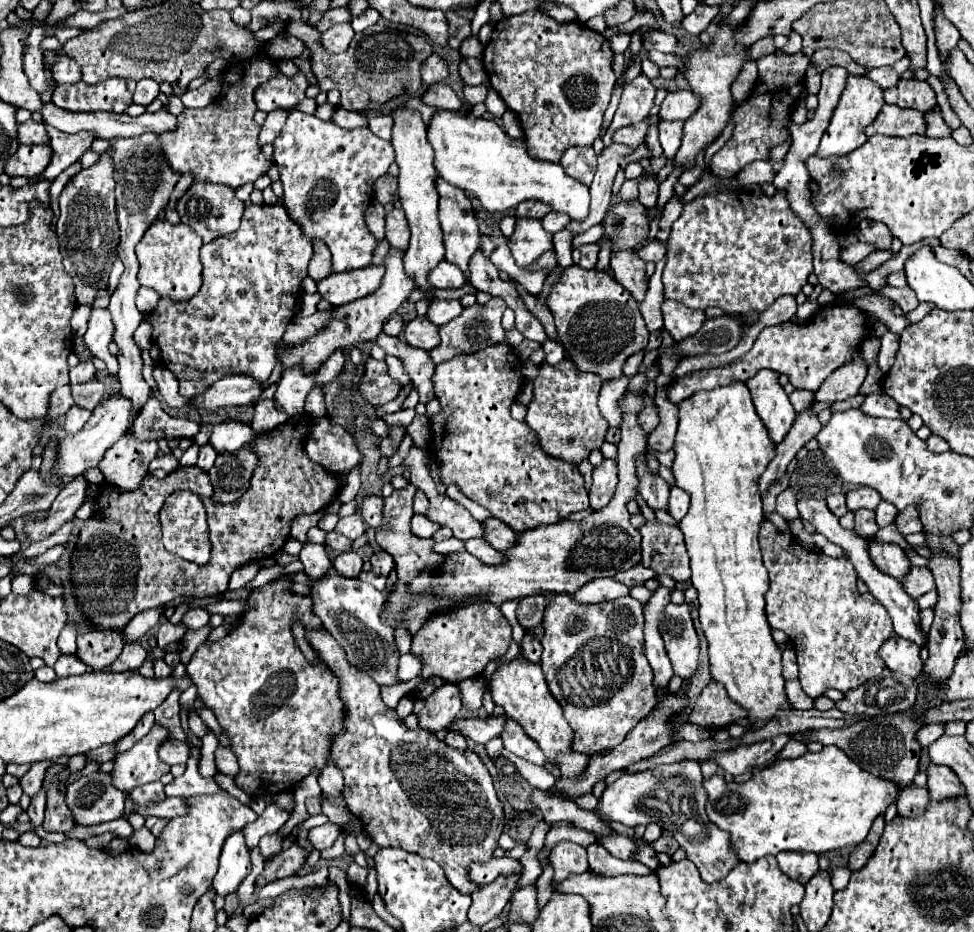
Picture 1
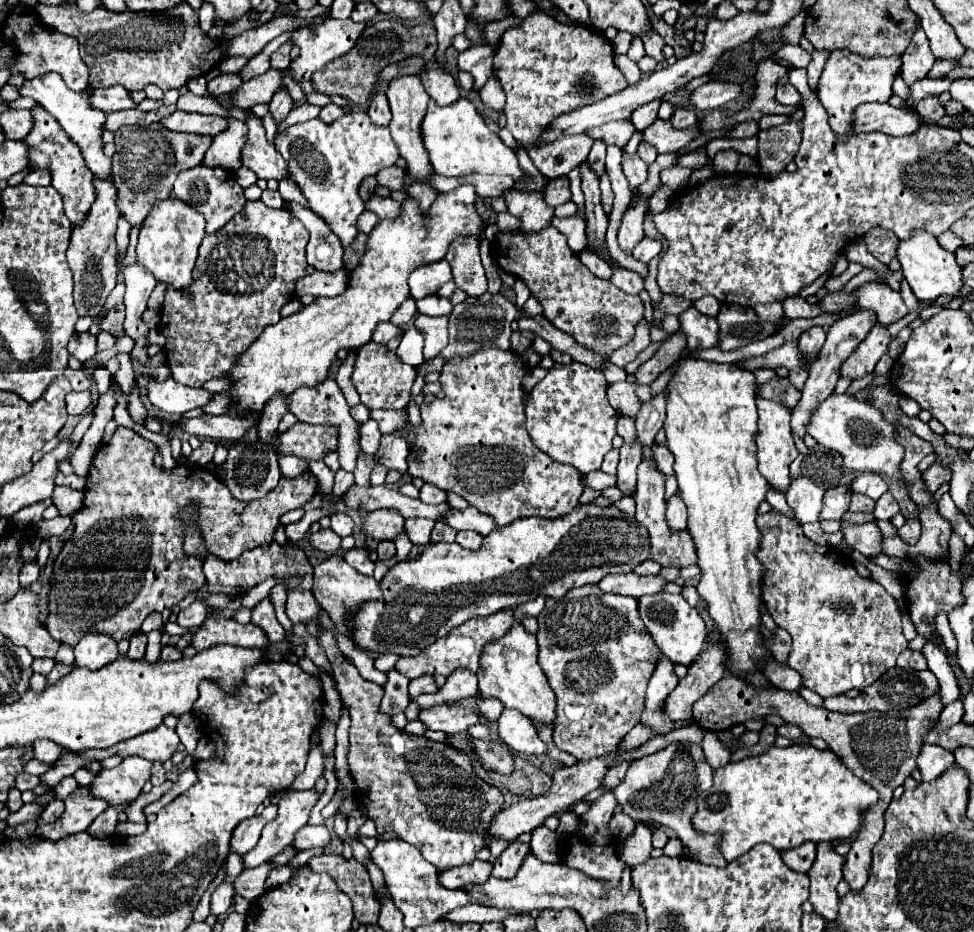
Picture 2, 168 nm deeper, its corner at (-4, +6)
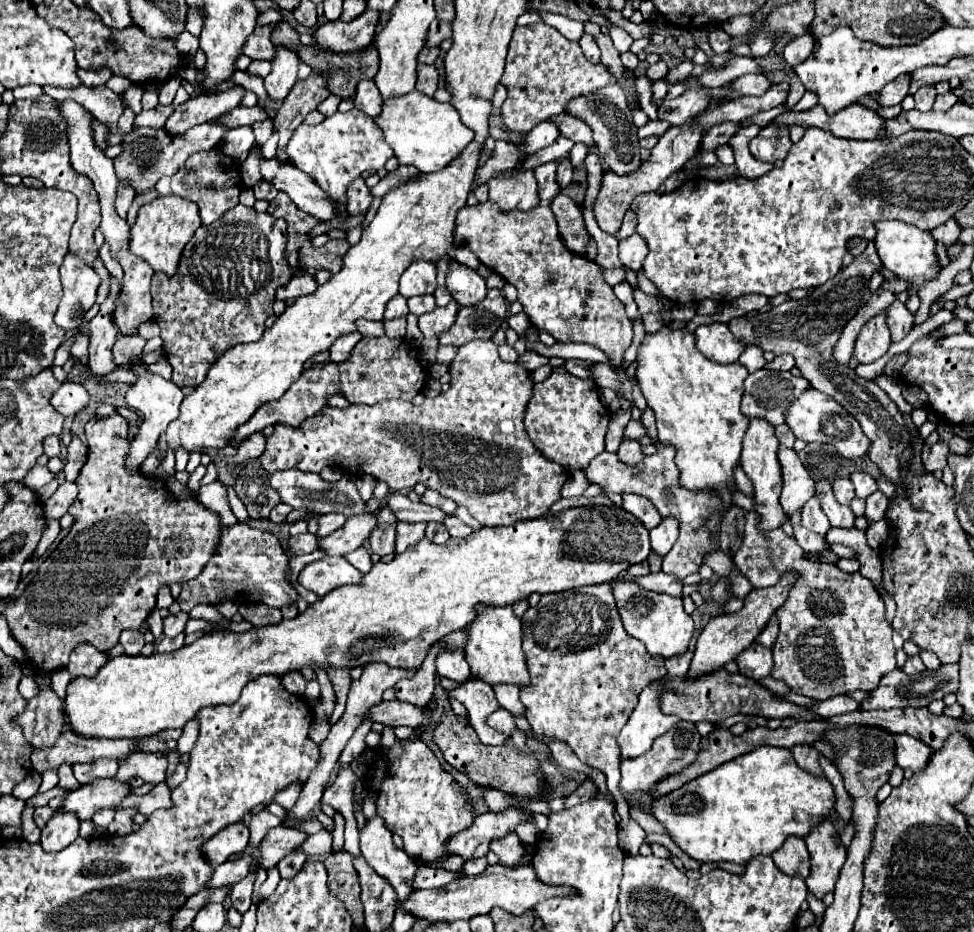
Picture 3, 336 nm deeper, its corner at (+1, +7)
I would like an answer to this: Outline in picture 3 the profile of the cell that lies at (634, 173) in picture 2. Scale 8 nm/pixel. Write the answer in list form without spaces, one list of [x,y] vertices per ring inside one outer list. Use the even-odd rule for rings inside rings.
[[[608,85],[598,89],[596,93],[590,93],[586,97],[576,97],[566,107],[566,113],[586,121],[594,131],[596,147],[600,149],[602,159],[614,173],[634,173],[638,169],[640,161],[640,147],[636,137],[636,125],[632,123],[632,113],[626,105],[624,91],[618,85]]]

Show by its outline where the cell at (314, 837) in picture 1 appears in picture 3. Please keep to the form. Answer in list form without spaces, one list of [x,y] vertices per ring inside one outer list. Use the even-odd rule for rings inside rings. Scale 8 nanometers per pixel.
[[[274,827],[268,831],[268,835],[262,839],[262,855],[260,855],[260,865],[264,869],[278,865],[282,857],[286,857],[290,851],[298,849],[306,841],[306,833],[294,827]]]

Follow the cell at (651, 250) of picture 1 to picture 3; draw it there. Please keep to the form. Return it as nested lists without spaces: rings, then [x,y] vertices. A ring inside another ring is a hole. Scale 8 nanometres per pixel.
[[[636,233],[636,235],[630,235],[630,237],[622,239],[618,243],[618,251],[620,251],[620,261],[626,267],[638,271],[638,269],[642,269],[642,263],[646,259],[648,245],[646,245],[646,239],[638,237],[638,233]]]

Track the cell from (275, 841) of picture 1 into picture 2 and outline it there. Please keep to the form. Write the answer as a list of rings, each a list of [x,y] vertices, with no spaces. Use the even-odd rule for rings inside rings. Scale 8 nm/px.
[[[317,790],[283,794],[279,802],[277,818],[267,822],[257,846],[243,856],[243,866],[245,868],[261,866],[269,858],[277,856],[283,848],[287,848],[295,832],[307,824],[309,812],[317,804],[317,800],[319,800]]]

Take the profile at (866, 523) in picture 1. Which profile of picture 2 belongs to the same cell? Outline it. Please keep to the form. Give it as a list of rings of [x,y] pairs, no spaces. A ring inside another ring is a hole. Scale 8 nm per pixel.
[[[851,490],[851,502],[849,502],[849,512],[873,512],[875,500],[867,498],[865,494],[857,494]]]

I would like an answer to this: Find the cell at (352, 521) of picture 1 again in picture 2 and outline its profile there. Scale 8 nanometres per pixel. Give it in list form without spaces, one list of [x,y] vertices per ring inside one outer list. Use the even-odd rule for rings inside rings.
[[[337,512],[337,514],[331,516],[331,530],[335,530],[337,536],[345,538],[345,536],[353,534],[355,524],[353,524],[351,516],[347,516],[347,514],[343,514],[343,512]]]

